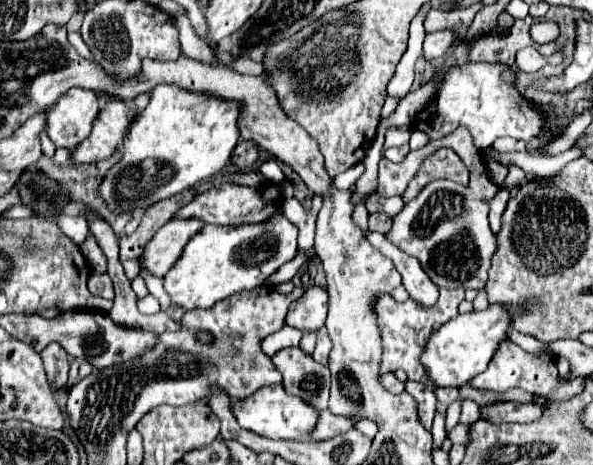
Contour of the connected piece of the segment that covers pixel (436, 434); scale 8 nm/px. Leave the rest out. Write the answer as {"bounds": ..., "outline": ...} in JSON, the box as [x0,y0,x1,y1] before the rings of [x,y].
{"bounds":[431,411,447,447],"outline":[[[437,411],[431,433],[433,433],[433,447],[441,447],[443,439],[445,439],[445,433],[447,433],[447,431],[445,431],[445,413]]]}

